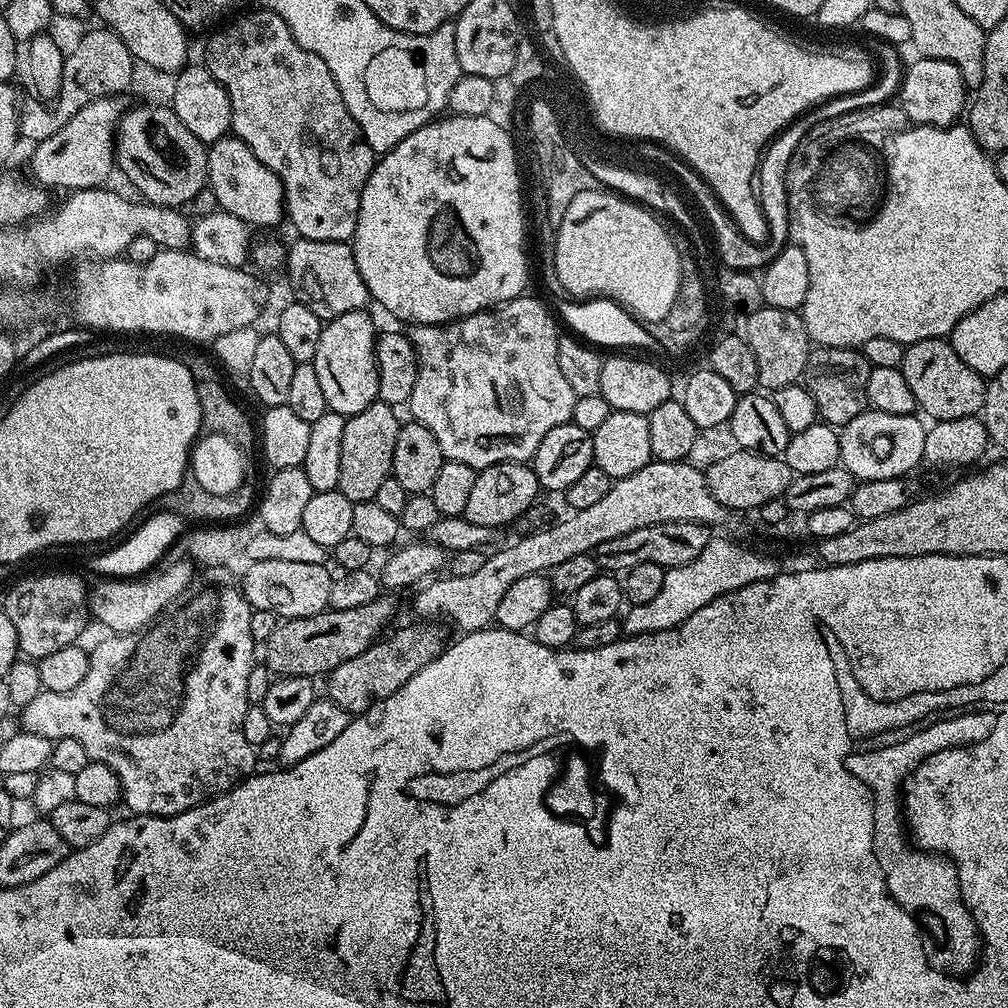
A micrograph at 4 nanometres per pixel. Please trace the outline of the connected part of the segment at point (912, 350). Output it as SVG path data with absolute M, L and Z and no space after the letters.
M947 339L919 340L907 345L899 369L914 394L917 409L929 421L966 418L982 412L987 390L985 377L970 370L970 366L954 354Z

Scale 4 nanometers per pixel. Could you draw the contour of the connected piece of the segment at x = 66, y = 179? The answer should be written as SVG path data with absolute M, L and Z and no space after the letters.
M107 96L101 100L90 102L90 106L82 106L58 134L50 134L50 138L39 141L32 152L31 179L45 189L99 188L111 172L116 162L116 128L122 115L121 101Z

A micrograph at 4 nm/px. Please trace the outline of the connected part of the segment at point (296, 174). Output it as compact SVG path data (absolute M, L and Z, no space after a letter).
M263 6L257 8L257 12L248 12L218 29L209 38L202 57L204 67L230 94L231 135L246 142L254 150L254 158L270 166L280 179L286 220L296 227L297 237L318 242L351 241L358 226L362 190L372 173L373 150L350 110L346 110L342 90L338 90L338 82L334 82L326 62L318 54L302 50L294 42L290 26L278 14Z

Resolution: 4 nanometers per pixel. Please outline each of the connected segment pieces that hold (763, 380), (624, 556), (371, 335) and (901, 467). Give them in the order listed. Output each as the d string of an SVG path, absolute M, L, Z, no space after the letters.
M763 306L748 314L743 322L745 324L742 335L748 341L750 350L754 350L754 358L758 362L759 387L764 390L775 390L797 383L803 377L810 351L803 315L799 311L791 312Z
M696 520L642 526L638 530L630 530L630 534L610 538L610 542L598 545L594 553L596 567L608 574L623 574L634 566L642 566L642 562L654 562L666 570L674 566L686 566L688 560L698 558L698 554L706 550L710 539L708 532L710 532L709 525L699 524Z
M367 311L347 312L338 318L327 321L322 330L322 338L318 338L318 350L312 359L314 371L318 373L318 382L322 386L322 394L326 397L328 411L337 412L344 417L358 414L358 410L366 410L378 398L378 370L376 369L376 338L378 328L372 325Z
M865 410L839 429L840 464L860 482L907 477L908 471L924 459L927 433L925 421L919 415Z

